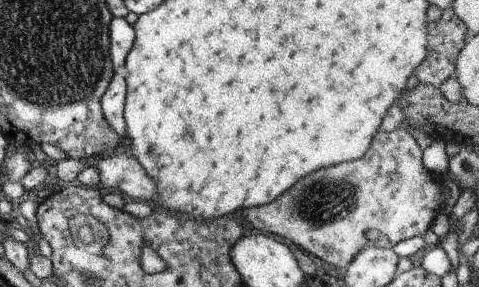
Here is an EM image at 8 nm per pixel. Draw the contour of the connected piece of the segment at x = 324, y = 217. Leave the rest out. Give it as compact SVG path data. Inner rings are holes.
M404 125L393 131L381 129L370 142L366 153L357 160L330 166L328 169L316 170L296 182L292 188L280 194L269 204L242 209L242 215L250 226L264 234L274 234L286 238L292 244L318 257L326 264L346 268L352 258L366 246L373 245L388 249L400 241L423 237L431 228L434 218L440 213L443 204L440 178L423 168L421 157L423 151L414 141ZM376 230L378 236L372 241L366 234Z

